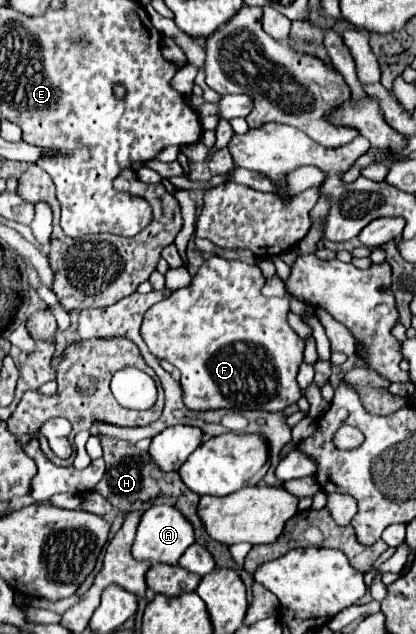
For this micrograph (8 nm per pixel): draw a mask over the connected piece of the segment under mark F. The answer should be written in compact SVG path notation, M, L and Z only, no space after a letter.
M212 255L210 259L206 259L202 263L202 267L198 269L198 273L192 277L192 283L176 289L168 299L152 305L152 309L146 311L144 321L142 321L142 339L146 341L148 349L152 355L156 355L158 359L164 359L168 363L172 363L180 373L182 373L182 391L184 391L184 405L190 411L212 411L212 409L234 409L234 411L246 411L246 409L258 409L258 411L284 411L288 405L298 403L304 393L300 391L300 385L296 383L296 373L298 373L298 365L304 359L302 351L304 351L304 339L298 337L298 333L288 325L286 315L290 311L288 307L288 299L268 299L262 295L262 287L266 283L266 277L262 275L258 265L248 265L244 261L228 261L222 257Z

